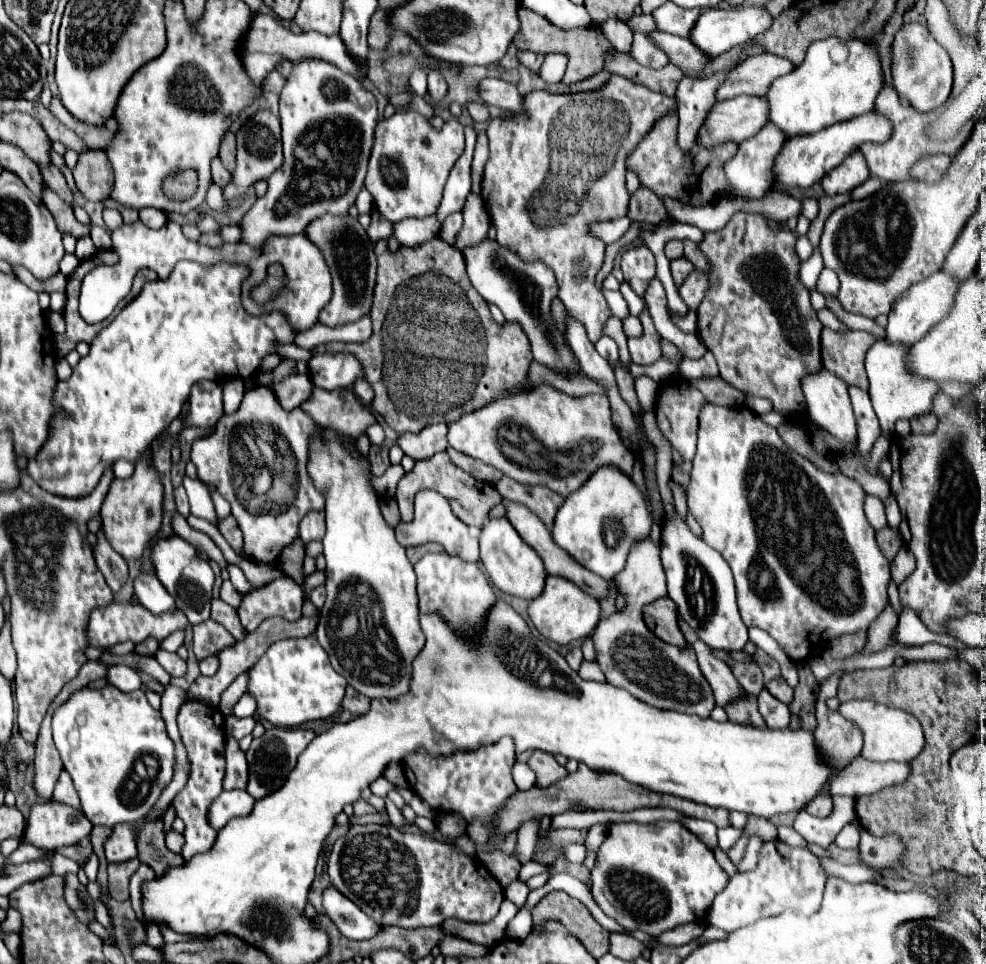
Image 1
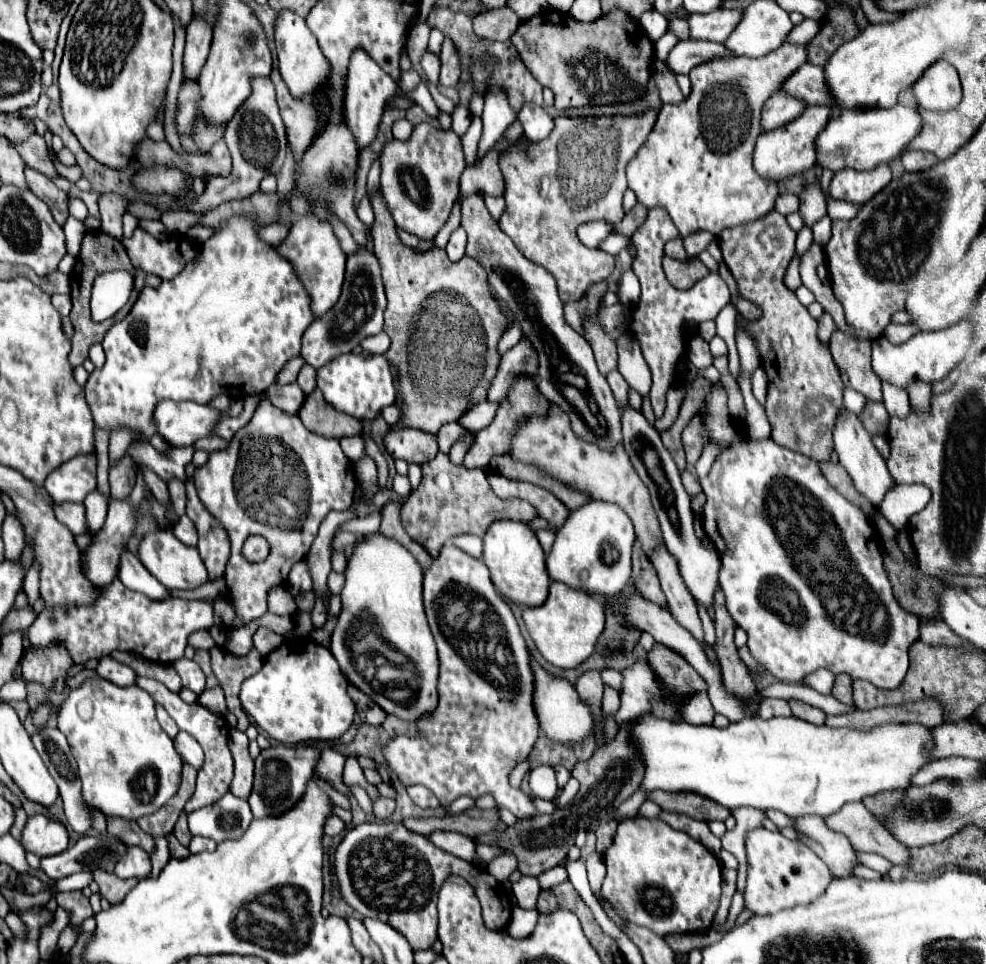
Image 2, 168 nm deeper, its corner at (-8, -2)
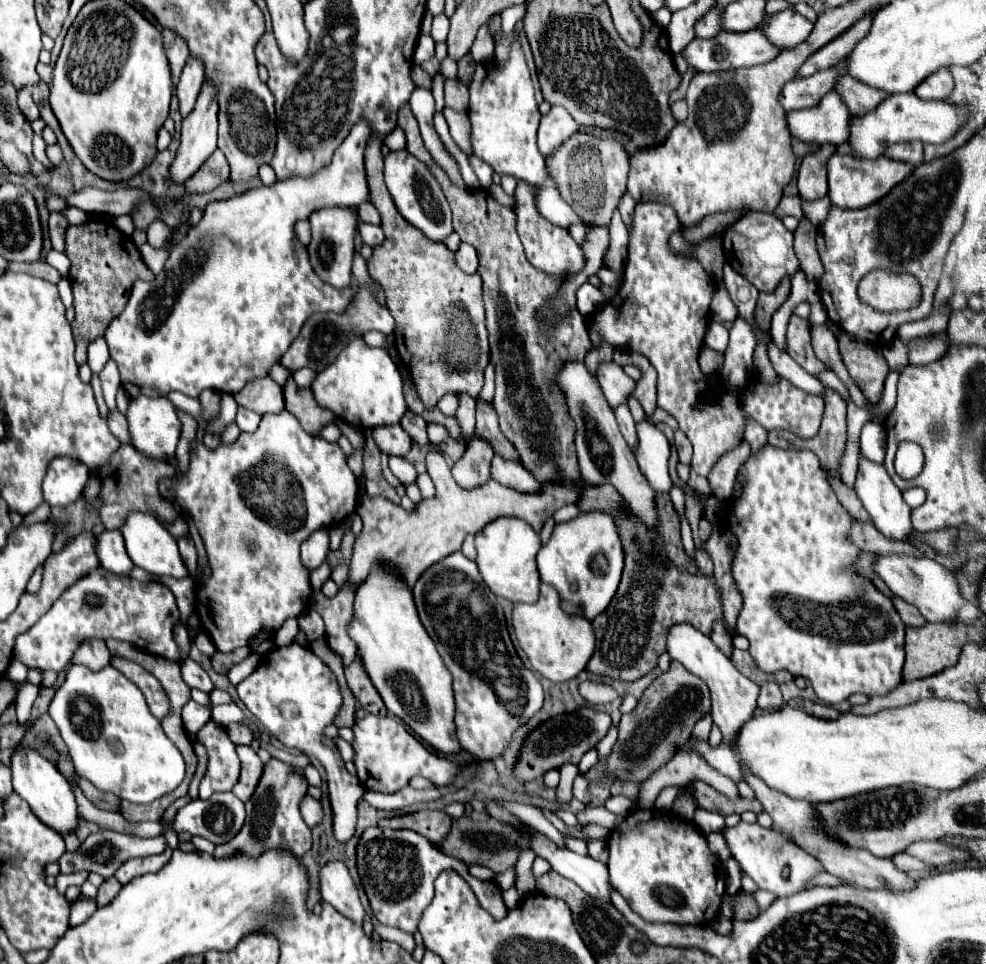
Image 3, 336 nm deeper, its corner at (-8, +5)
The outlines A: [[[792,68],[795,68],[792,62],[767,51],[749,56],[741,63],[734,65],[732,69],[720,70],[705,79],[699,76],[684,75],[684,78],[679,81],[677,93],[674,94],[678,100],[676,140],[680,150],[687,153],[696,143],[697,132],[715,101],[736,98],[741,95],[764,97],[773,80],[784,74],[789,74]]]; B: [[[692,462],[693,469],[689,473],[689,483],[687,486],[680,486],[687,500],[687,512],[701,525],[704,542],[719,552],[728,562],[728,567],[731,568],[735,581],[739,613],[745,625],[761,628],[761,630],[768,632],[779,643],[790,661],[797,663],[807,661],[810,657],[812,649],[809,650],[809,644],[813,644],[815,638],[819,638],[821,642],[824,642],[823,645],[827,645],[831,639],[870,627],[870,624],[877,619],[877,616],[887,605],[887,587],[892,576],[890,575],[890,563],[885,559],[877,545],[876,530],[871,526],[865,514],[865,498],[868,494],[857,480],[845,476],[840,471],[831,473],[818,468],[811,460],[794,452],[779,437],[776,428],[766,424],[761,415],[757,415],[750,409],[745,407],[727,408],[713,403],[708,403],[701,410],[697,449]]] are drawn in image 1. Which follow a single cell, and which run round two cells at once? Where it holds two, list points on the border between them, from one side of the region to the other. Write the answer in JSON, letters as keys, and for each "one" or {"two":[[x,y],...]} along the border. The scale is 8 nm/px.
{"A":{"two":[[730,69],[716,87],[714,94],[716,100]]},"B":"one"}

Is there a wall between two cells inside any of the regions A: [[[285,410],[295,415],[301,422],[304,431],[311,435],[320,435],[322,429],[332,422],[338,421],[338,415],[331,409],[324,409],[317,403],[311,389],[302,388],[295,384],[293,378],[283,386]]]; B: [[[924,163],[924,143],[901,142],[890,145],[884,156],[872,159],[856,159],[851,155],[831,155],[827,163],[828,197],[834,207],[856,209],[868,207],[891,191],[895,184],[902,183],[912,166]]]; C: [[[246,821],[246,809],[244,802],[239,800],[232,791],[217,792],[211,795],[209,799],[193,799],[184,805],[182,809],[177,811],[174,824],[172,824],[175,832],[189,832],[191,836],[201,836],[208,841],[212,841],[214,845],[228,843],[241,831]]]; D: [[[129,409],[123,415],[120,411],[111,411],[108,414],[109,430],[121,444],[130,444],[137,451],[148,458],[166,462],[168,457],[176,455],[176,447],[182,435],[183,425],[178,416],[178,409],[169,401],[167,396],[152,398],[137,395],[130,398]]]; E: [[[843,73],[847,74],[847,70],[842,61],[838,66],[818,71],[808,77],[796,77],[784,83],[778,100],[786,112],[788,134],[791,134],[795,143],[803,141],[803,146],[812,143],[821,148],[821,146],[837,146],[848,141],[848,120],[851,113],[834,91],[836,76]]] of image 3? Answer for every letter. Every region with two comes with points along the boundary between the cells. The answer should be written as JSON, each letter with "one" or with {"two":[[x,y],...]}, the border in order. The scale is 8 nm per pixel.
{"A":"one","B":{"two":[[884,156],[898,160],[912,165]]},"C":"one","D":{"two":[[126,414],[128,429],[131,444]]},"E":{"two":[[833,90],[829,90],[813,106],[786,112]]}}

